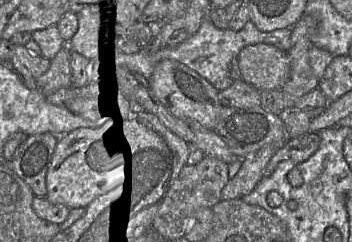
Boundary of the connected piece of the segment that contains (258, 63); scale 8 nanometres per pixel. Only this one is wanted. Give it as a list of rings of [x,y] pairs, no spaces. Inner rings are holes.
[[[269,44],[244,47],[238,55],[239,79],[257,90],[281,89],[290,74],[288,52]]]

